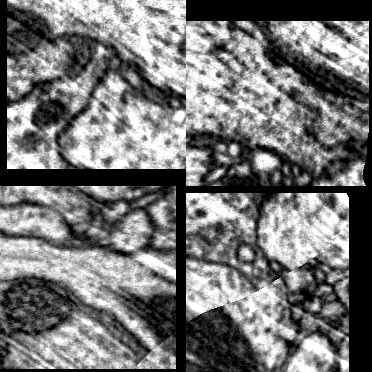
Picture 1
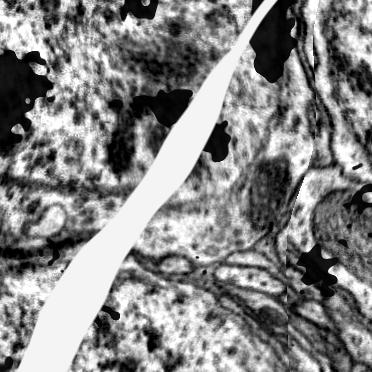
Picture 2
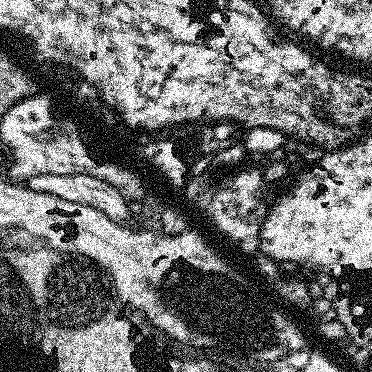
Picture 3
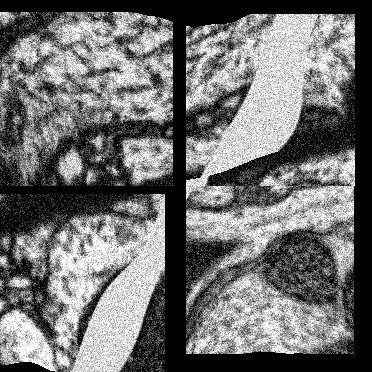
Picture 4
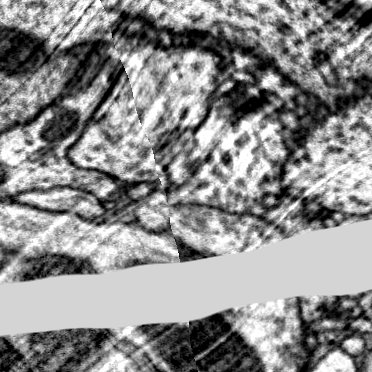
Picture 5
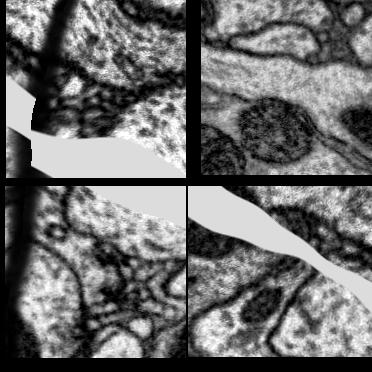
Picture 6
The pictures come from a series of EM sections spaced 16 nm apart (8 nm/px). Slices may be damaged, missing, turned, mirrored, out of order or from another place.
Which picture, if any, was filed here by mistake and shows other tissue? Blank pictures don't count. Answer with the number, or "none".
2

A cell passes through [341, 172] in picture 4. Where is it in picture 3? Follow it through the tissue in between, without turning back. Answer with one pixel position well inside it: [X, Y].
[39, 130]

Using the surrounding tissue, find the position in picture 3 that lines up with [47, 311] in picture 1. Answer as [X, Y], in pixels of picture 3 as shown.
[86, 304]

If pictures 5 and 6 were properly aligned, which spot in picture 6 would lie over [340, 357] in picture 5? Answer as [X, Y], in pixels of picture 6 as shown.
[126, 340]

